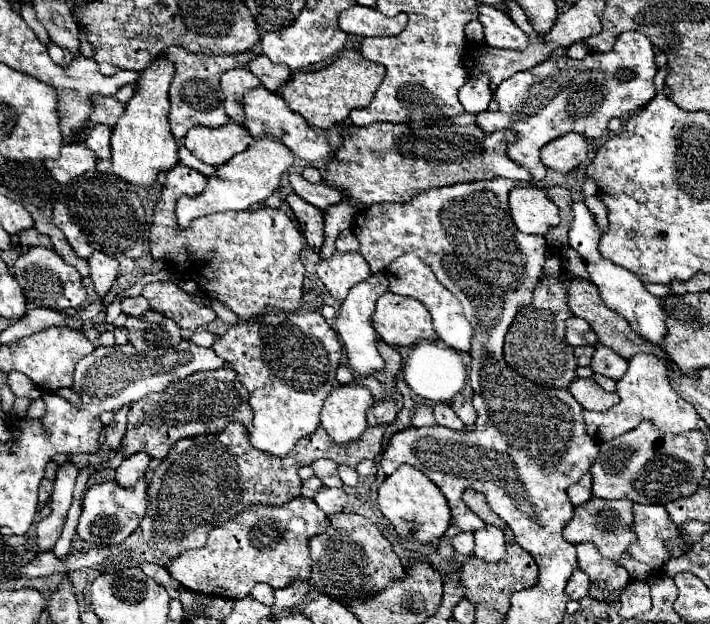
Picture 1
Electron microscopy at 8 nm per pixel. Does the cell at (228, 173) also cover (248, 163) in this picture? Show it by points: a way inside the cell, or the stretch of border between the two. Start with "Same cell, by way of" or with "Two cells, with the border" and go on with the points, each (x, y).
Same cell, by way of (238, 173)

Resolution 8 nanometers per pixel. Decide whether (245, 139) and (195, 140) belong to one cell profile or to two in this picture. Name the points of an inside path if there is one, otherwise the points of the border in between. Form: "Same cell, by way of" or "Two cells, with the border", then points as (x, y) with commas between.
Same cell, by way of (220, 135)

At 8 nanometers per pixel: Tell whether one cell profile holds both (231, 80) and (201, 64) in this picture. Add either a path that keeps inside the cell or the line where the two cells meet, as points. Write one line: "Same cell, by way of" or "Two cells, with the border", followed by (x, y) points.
Two cells, with the border (230, 121), (224, 107), (224, 94), (223, 90), (221, 90), (220, 79), (227, 70), (247, 67)

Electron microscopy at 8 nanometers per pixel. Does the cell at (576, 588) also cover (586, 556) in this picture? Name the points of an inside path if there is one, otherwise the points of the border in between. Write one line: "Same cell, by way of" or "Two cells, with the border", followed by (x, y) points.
Two cells, with the border (578, 567), (581, 570), (583, 570), (583, 572), (586, 572), (587, 576), (589, 576), (590, 588), (588, 591), (588, 595)

